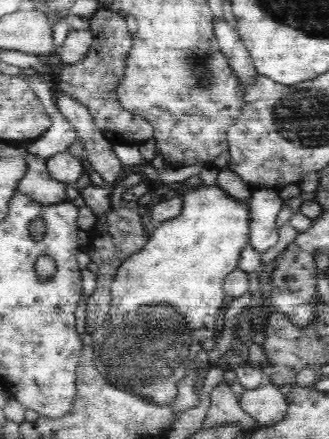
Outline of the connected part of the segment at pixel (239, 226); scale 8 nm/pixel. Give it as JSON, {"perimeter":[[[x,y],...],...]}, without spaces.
{"perimeter":[[[217,184],[200,189],[191,189],[182,199],[183,206],[181,212],[172,219],[164,220],[153,231],[145,247],[120,265],[112,285],[112,304],[106,325],[91,331],[92,341],[94,342],[95,366],[97,367],[97,371],[107,380],[107,383],[124,392],[145,397],[153,401],[153,403],[159,403],[160,405],[171,403],[175,400],[175,396],[178,393],[177,384],[188,376],[190,369],[197,364],[197,354],[203,350],[203,342],[214,336],[217,312],[219,312],[225,299],[223,291],[225,278],[238,268],[241,254],[248,246],[248,242],[250,242],[248,201],[241,201],[235,199],[235,197],[231,197],[231,195],[227,195],[221,187],[217,187]]]}

